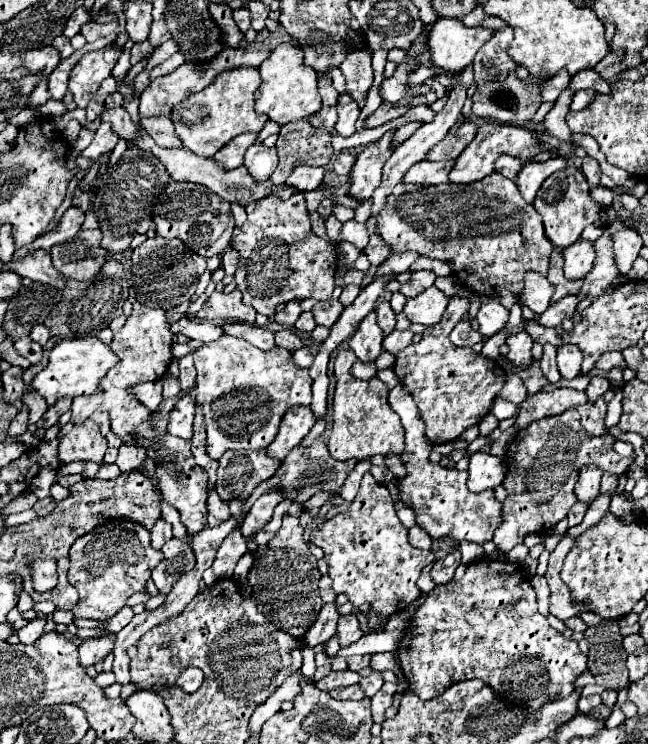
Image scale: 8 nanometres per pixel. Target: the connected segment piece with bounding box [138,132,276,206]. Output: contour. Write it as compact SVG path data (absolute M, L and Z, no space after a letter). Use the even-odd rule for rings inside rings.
M146 132L138 138L138 146L140 146L142 150L150 150L152 154L156 154L156 158L160 158L160 162L164 162L168 174L172 174L174 180L202 184L202 186L206 186L208 190L214 190L220 198L224 198L224 200L228 200L228 202L238 202L238 204L246 206L248 202L260 200L260 198L264 198L264 196L270 196L270 194L274 194L274 190L276 190L276 186L274 186L270 180L266 180L266 182L256 182L256 180L248 174L248 170L246 170L244 166L238 166L238 168L226 172L226 170L224 170L220 164L216 164L212 158L200 158L200 156L192 154L188 148L178 148L178 150L176 150L176 148L172 148L172 150L160 148L160 146L154 144L154 140L152 140Z

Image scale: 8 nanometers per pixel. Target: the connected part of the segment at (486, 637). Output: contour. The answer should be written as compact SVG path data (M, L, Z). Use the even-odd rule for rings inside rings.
M484 558L484 560L478 560L478 562L470 564L470 566L466 568L466 574L462 576L462 580L436 586L436 588L428 594L426 602L418 608L418 612L416 612L416 614L412 616L412 620L408 622L406 634L404 634L404 638L402 638L402 642L400 642L400 648L398 648L400 666L402 666L402 672L404 672L406 680L408 680L408 686L410 686L408 690L410 690L412 694L416 694L422 702L436 698L436 696L442 694L442 692L448 688L448 684L452 684L452 682L461 682L470 679L478 679L482 680L482 682L486 682L500 698L504 698L506 702L510 702L510 704L514 704L514 706L526 708L528 712L538 712L544 704L554 702L554 700L558 700L558 698L564 698L564 696L572 694L572 690L574 690L574 680L586 670L588 656L584 656L584 654L578 650L578 644L576 644L572 638L564 638L564 634L558 632L558 630L554 630L554 628L548 624L548 620L538 612L538 608L536 608L536 592L534 592L530 580L524 576L524 572L522 572L520 568L522 568L520 564L512 564L512 562L508 562L508 560L486 560L486 558Z

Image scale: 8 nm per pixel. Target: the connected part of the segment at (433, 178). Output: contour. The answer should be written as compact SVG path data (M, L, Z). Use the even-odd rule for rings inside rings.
M422 160L416 162L406 176L402 178L402 184L444 184L448 182L448 172L452 170L454 162L430 162L430 160Z

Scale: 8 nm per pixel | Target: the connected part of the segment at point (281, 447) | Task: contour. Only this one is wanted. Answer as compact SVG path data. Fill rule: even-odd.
M292 406L286 410L286 414L280 420L280 428L272 444L266 448L266 452L272 458L284 460L286 454L302 442L302 438L312 430L316 424L316 416L308 406Z

